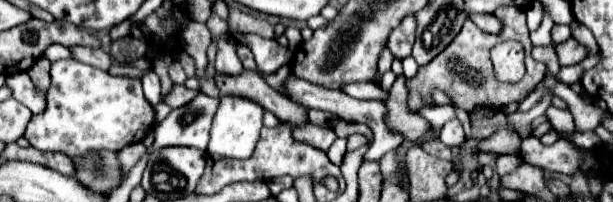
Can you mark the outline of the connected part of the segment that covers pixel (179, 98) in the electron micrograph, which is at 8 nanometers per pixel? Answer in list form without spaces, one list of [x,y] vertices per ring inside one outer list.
[[[172,85],[168,97],[164,97],[164,103],[170,105],[172,109],[180,107],[180,105],[186,105],[188,101],[192,101],[196,97],[196,91],[190,91],[186,89],[184,85]]]

